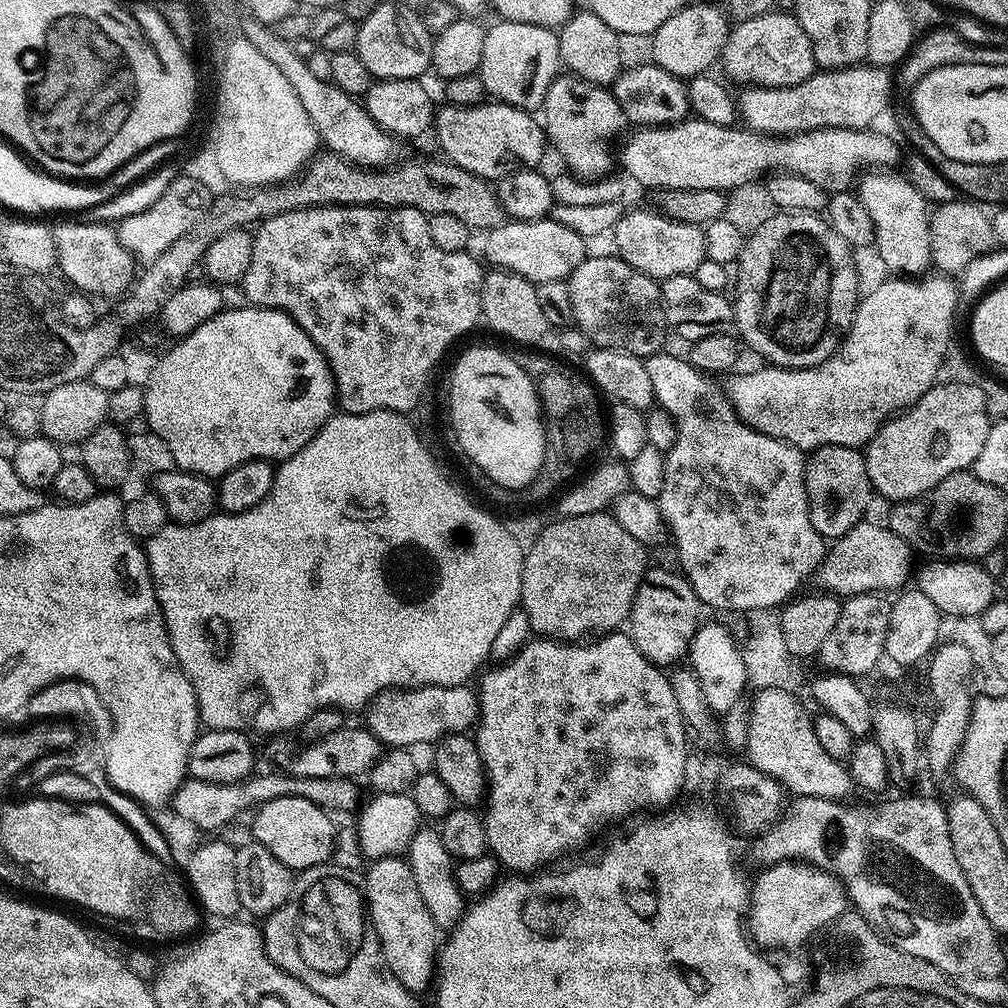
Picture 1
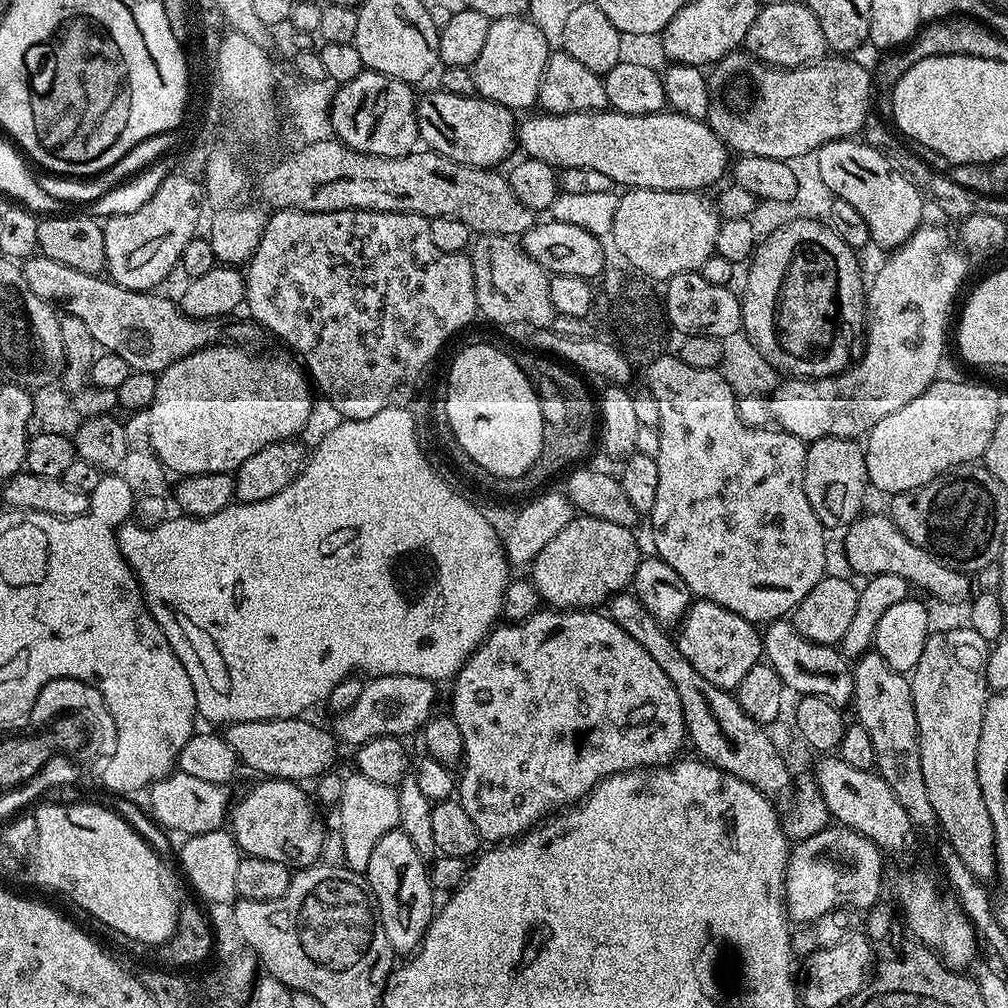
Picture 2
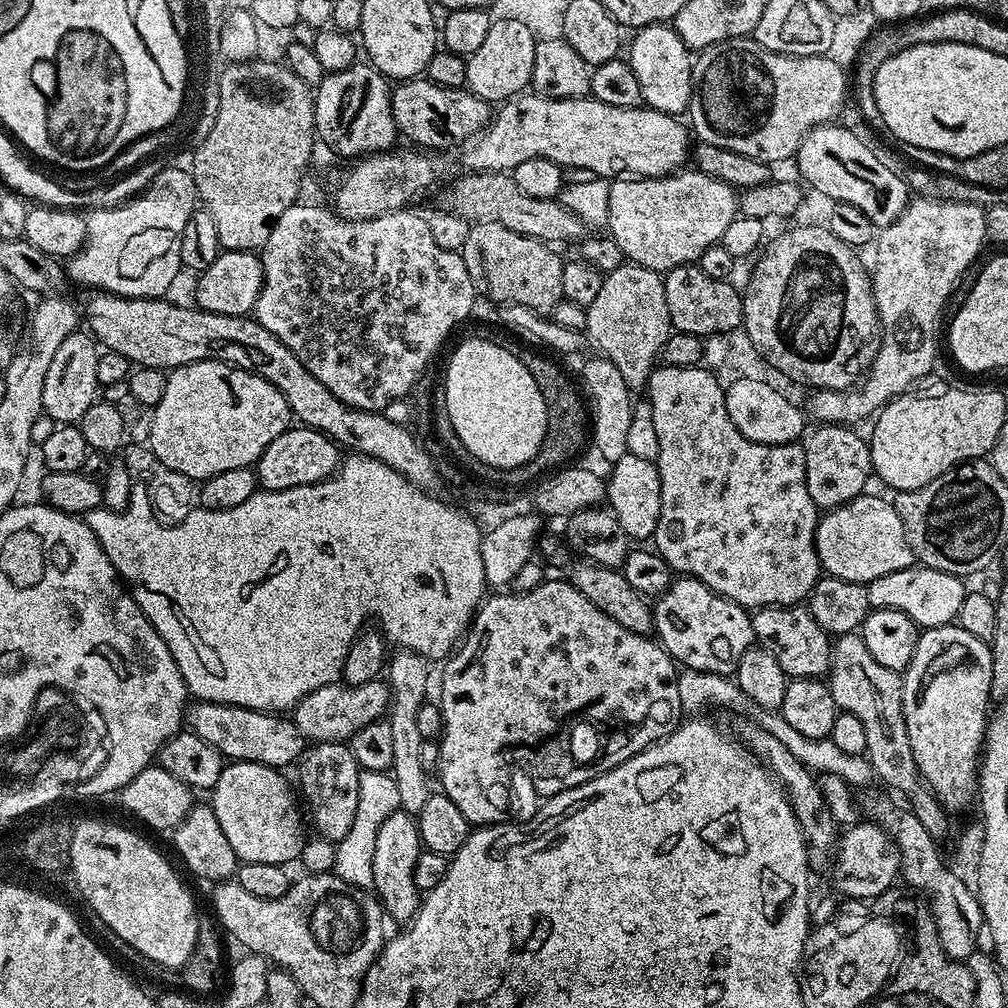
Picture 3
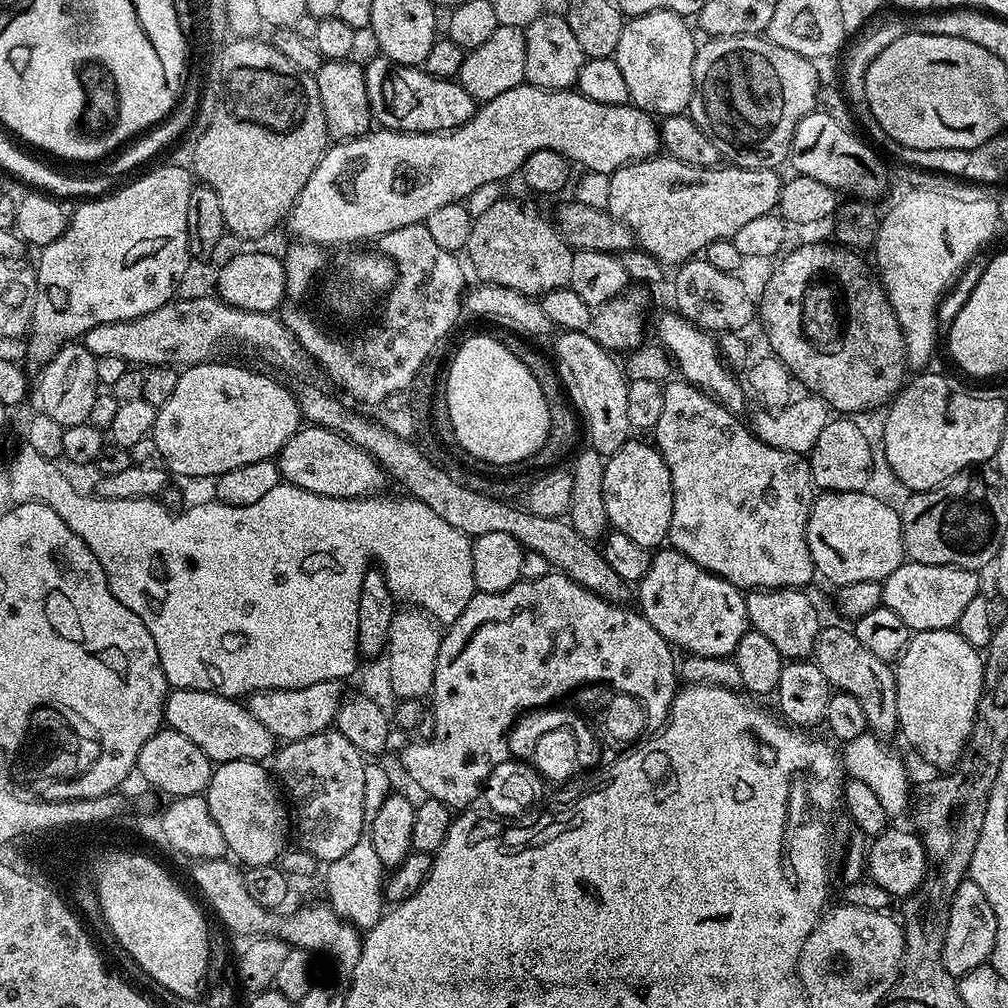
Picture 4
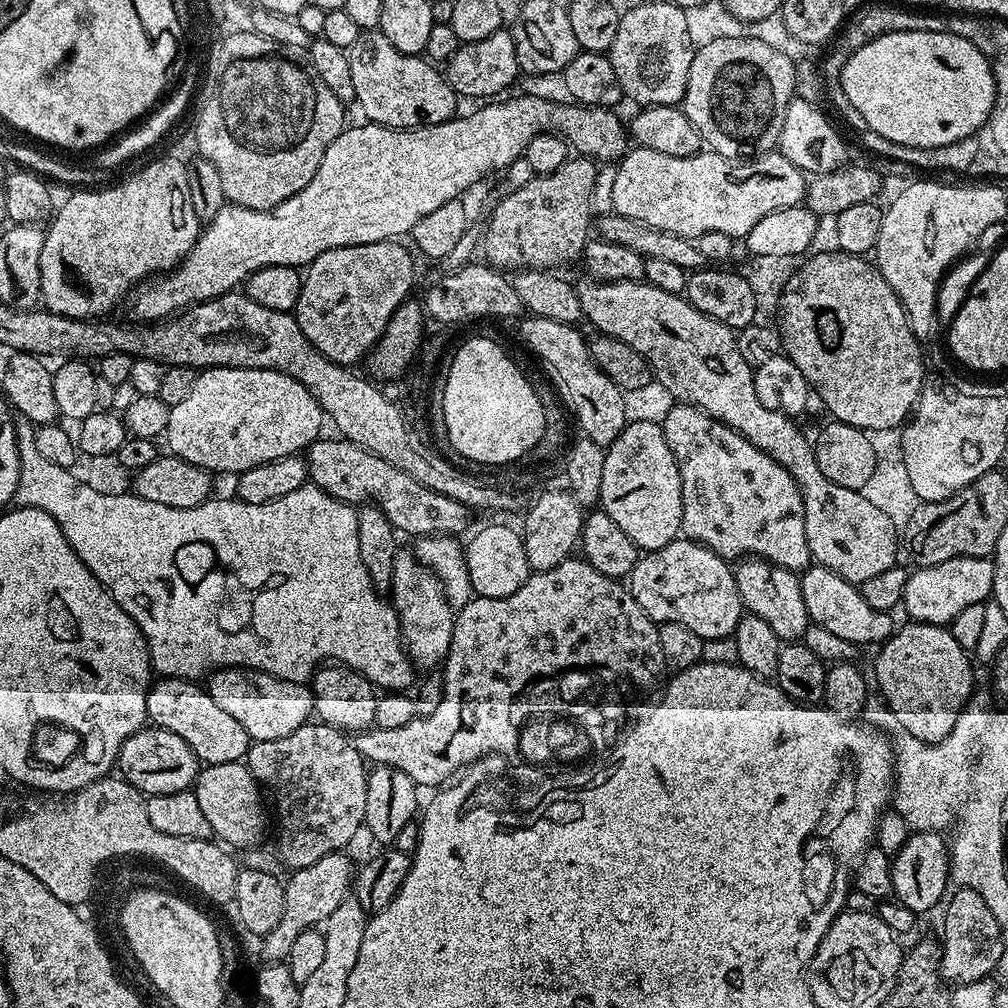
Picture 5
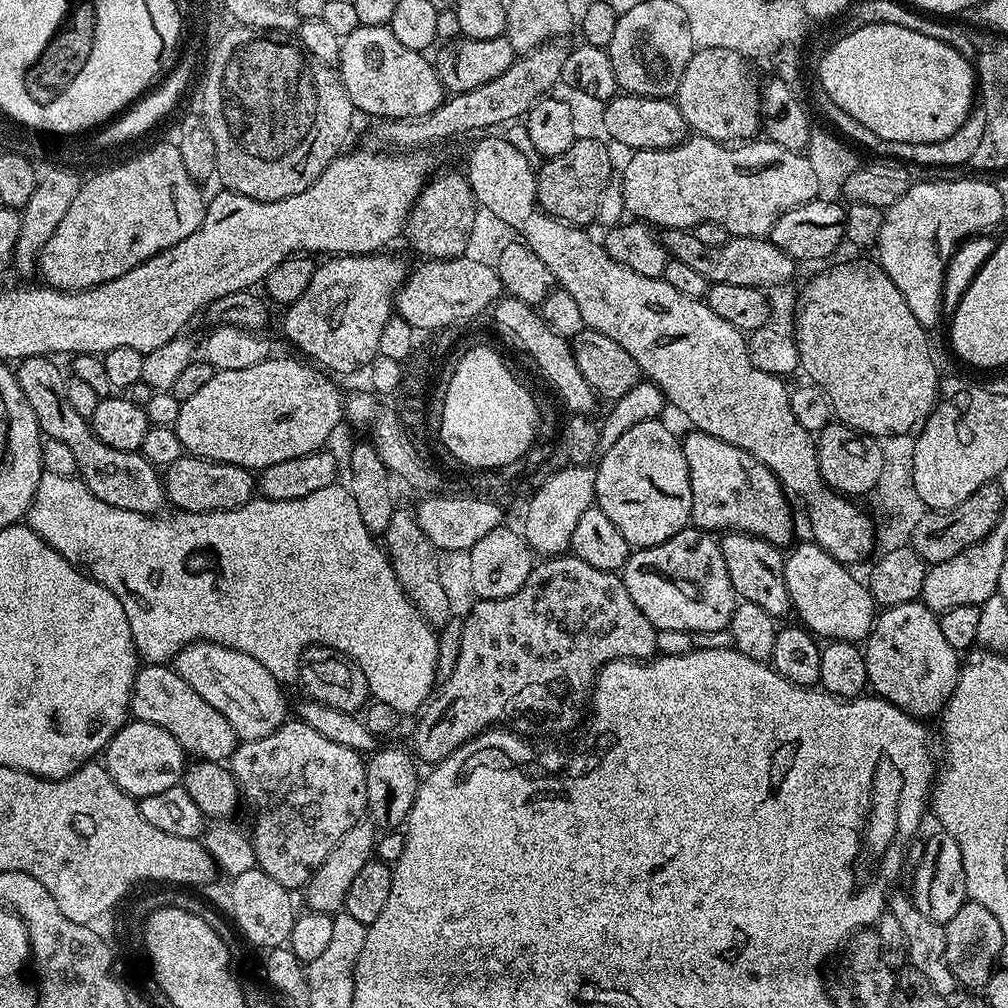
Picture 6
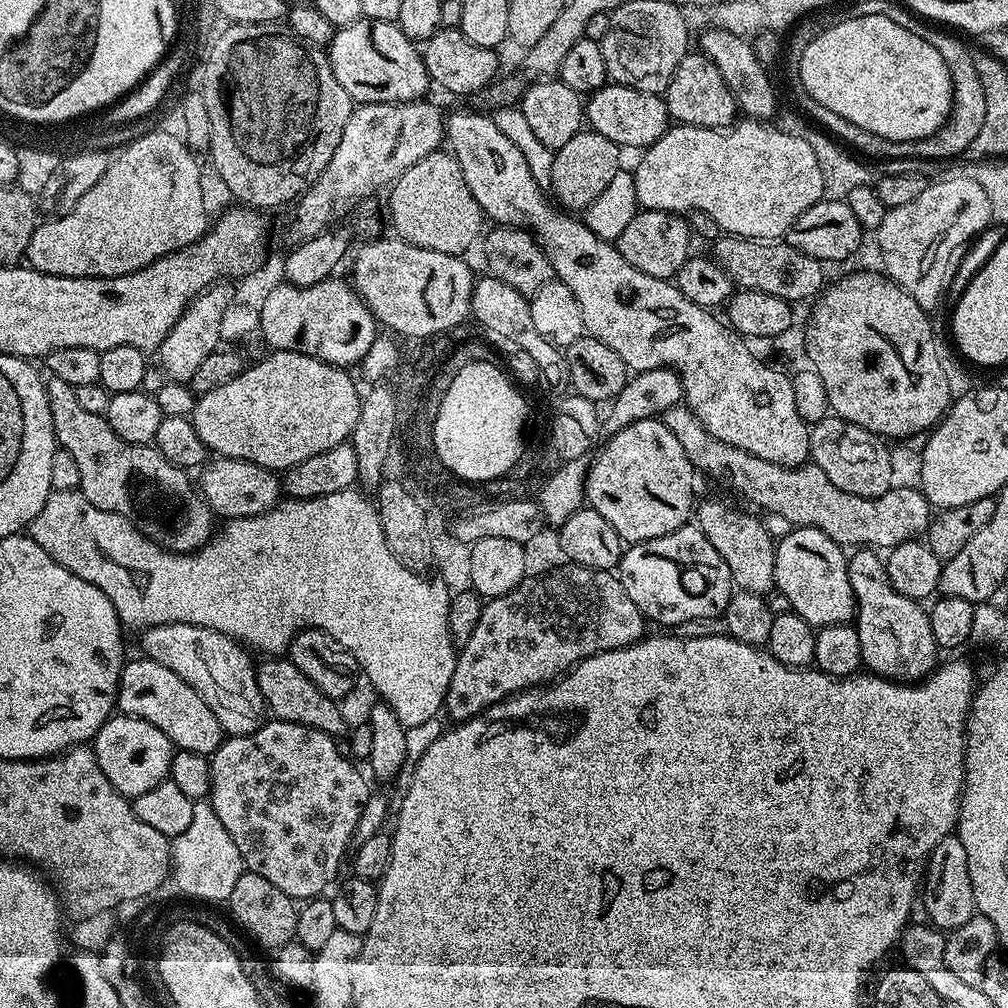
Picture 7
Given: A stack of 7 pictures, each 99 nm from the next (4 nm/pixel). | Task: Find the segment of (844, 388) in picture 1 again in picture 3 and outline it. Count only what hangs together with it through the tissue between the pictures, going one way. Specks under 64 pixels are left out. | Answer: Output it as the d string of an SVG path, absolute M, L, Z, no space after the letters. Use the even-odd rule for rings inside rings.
M916 198L906 205L893 224L887 224L882 229L874 244L876 269L873 267L870 272L872 293L876 303L876 319L882 333L872 356L872 367L868 369L862 383L855 390L821 388L813 391L806 400L806 412L812 420L820 420L816 422L821 425L855 426L860 419L879 413L895 396L901 396L916 381L924 379L933 371L933 364L938 359L936 331L940 328L940 312L942 316L961 276L967 268L977 263L976 255L979 254L980 247L986 244L988 231L984 213L985 209L978 205Z

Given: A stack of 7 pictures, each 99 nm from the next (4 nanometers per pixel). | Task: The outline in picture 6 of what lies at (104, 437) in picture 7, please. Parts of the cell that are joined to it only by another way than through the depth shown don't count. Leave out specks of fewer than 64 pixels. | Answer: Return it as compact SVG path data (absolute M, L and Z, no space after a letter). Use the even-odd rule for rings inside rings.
M28 356L25 360L19 361L14 368L18 386L22 388L26 402L30 402L30 410L34 410L34 418L38 418L41 433L49 440L63 442L74 453L79 479L83 480L84 485L95 496L102 498L102 502L106 502L110 506L118 506L122 510L141 512L147 516L159 513L161 511L159 508L165 507L166 504L161 473L141 452L114 450L114 446L106 446L106 442L102 442L92 432L89 417L78 414L78 410L74 410L74 406L70 406L70 398L66 398L66 376L60 373L59 366L52 360L55 359L48 356Z

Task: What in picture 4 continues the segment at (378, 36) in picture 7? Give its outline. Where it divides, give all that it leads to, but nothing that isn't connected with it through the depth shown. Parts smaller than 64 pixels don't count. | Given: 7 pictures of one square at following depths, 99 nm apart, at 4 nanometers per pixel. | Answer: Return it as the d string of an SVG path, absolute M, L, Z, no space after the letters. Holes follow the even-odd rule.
M373 55L369 64L363 65L366 94L370 98L372 119L381 129L393 132L450 132L461 128L476 113L478 104L455 79L443 80L431 76L420 66L398 66L386 56Z

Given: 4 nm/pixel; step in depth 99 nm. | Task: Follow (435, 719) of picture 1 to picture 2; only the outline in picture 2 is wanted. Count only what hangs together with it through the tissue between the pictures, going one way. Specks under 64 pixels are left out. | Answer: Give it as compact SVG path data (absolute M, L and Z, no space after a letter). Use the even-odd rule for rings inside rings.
M378 676L369 679L358 702L335 717L335 735L343 743L345 740L351 746L359 746L379 736L405 738L411 732L419 733L437 711L436 688L433 681L413 676Z

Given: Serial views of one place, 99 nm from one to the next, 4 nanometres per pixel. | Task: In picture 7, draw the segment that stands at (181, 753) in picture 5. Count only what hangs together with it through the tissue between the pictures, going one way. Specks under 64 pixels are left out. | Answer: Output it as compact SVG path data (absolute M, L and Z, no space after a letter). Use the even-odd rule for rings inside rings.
M116 714L97 730L94 737L94 751L98 766L102 766L102 774L106 774L110 786L114 786L114 790L121 792L123 796L135 798L138 794L146 794L146 790L154 790L154 786L169 779L168 771L172 765L174 745L166 738L166 734L162 734L162 730L158 730L158 726L150 726L150 722L137 716Z

